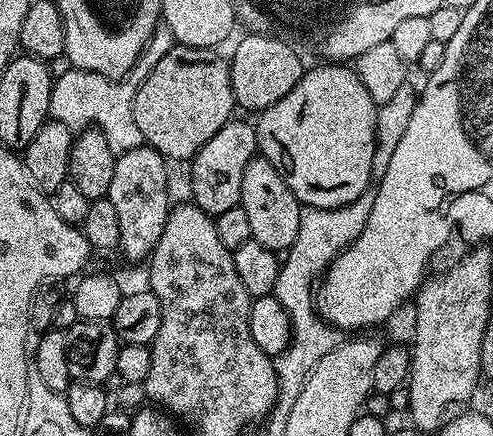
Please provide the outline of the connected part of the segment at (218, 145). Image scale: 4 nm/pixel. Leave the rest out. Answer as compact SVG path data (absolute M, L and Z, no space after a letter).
M232 117L195 153L192 163L192 202L205 215L215 216L227 209L239 206L240 181L244 181L244 169L248 161L256 158L258 133L253 122L245 123L239 117Z

